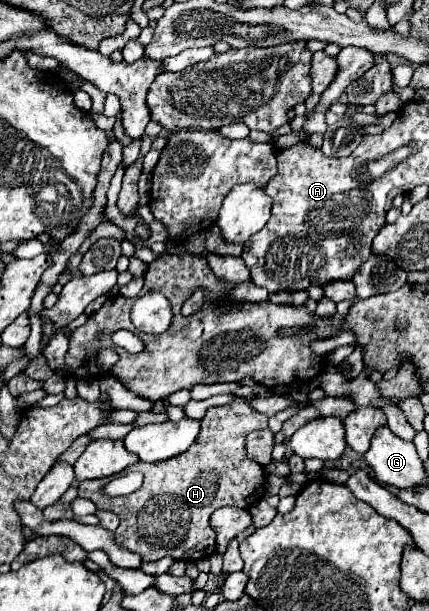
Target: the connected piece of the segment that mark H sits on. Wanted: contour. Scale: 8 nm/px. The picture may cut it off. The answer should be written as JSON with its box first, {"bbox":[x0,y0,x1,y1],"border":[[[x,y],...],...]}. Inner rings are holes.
{"bbox":[79,399,267,561],"border":[[[245,399],[211,407],[201,421],[199,437],[185,453],[167,461],[139,461],[129,467],[145,475],[141,489],[125,497],[107,497],[103,493],[107,479],[93,479],[79,483],[79,497],[91,499],[97,509],[117,513],[121,519],[117,543],[139,553],[143,561],[157,561],[169,553],[179,561],[199,561],[215,551],[215,533],[209,525],[213,511],[227,505],[251,507],[265,495],[263,467],[245,453],[245,437],[265,427],[267,415],[255,411]]]}

